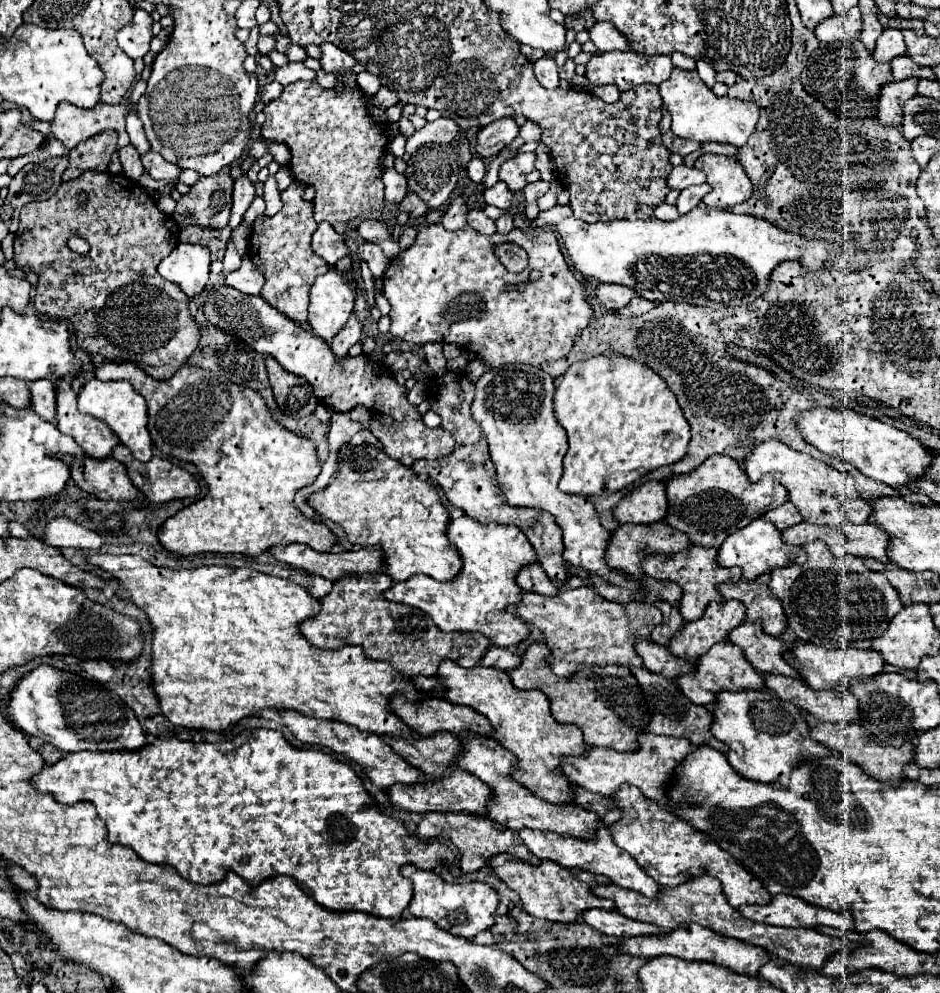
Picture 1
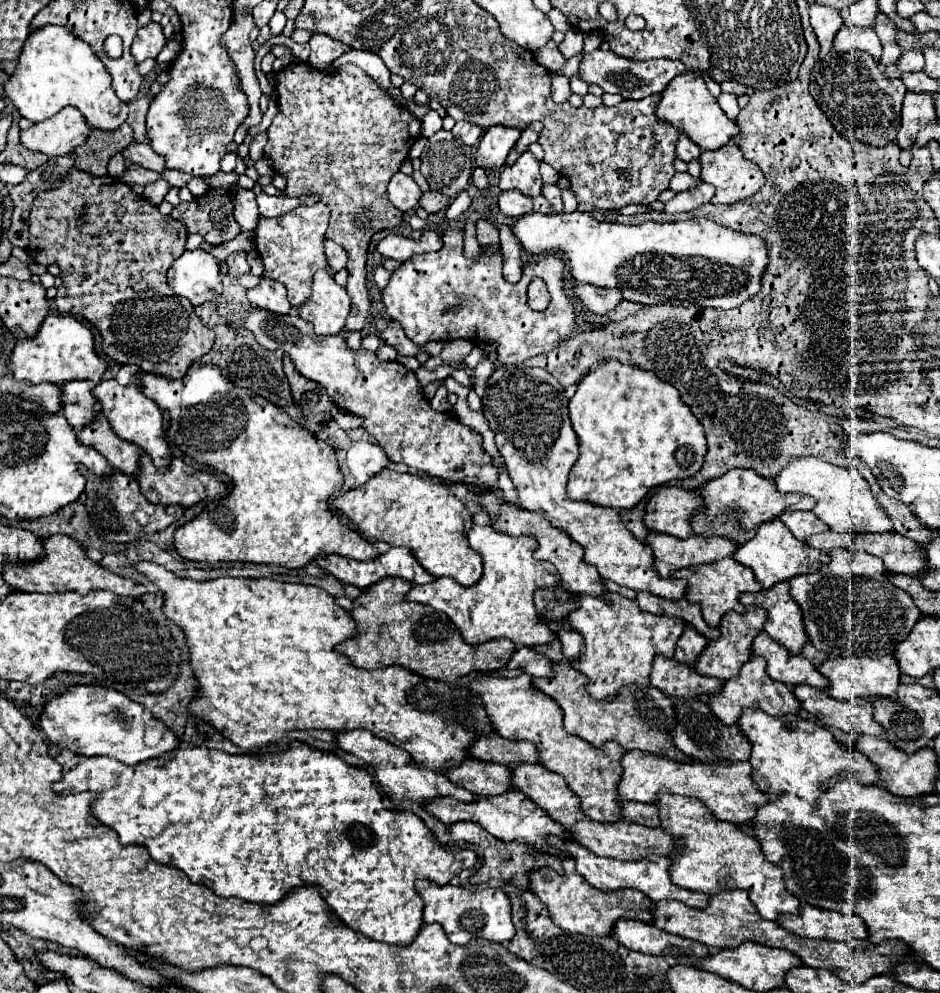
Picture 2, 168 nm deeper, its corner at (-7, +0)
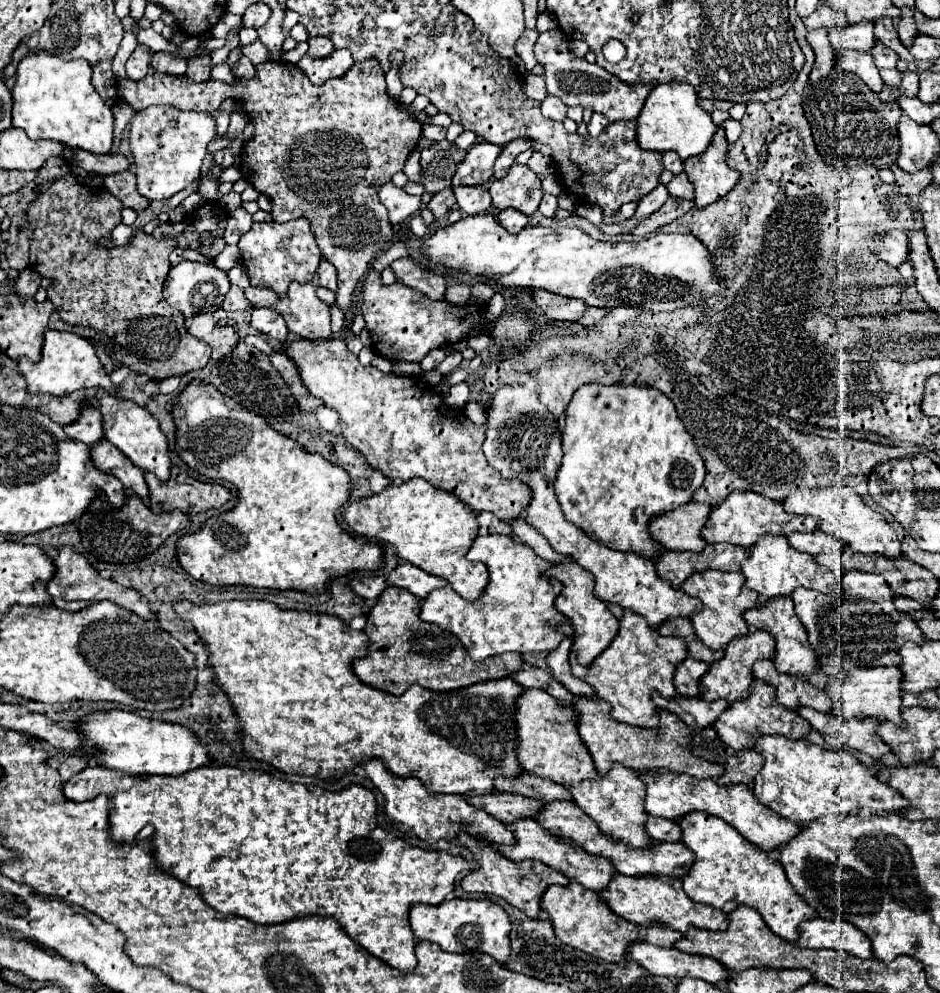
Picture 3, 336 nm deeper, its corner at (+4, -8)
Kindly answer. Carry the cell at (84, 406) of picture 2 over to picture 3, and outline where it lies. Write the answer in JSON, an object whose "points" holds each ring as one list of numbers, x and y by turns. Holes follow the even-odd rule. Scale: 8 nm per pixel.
{"points":[[89,402,81,404,81,412,79,412,79,420,75,424,67,424,65,426,65,434,73,440,85,442,87,446,93,446,95,442,99,442,103,438,103,428,101,428,101,412,99,408,91,406]]}

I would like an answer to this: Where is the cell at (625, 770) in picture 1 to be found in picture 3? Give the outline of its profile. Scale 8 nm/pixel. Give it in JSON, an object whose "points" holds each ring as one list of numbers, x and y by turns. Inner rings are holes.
{"points":[[637,772,637,776,641,780,645,780,645,788,647,788,645,812,651,816,661,816,661,818,673,820,673,818,679,818,687,812,703,810,711,816,725,820,741,836,745,836,745,840,749,840,751,844,759,846,765,852,775,850,779,844,789,842,799,832,799,826,795,822,789,822,789,820,777,816,777,812,773,812,771,808,759,804,755,800,753,792,745,784,729,784,729,788,725,788,725,786,719,786,711,778,699,780,699,778,689,776,689,774,675,774,675,772,667,772,667,776,665,774,651,774,649,776,645,772]]}

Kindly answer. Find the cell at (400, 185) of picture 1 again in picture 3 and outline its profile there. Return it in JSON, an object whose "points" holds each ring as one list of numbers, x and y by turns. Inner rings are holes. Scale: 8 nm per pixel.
{"points":[[387,182,387,184,383,184,379,188,379,200,387,208,391,224,399,224,399,222,407,220,421,206,421,198,419,196,411,196,403,188,393,186,391,182]]}

